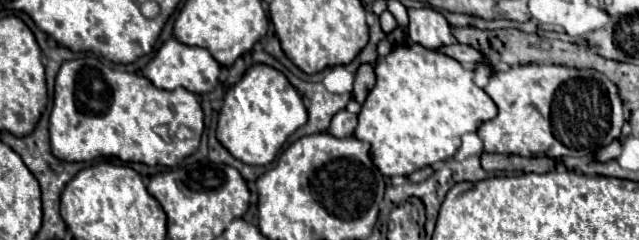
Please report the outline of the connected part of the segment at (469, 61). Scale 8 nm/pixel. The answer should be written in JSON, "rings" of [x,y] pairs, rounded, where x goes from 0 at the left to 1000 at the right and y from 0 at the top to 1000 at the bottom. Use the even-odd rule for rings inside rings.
{"rings":[[[700,188],[700,196],[690,196],[687,204],[690,221],[715,246],[718,263],[725,263],[731,288],[743,288],[753,254],[759,254],[759,238],[753,238],[753,221],[746,221],[746,204],[740,204],[737,188]]]}

